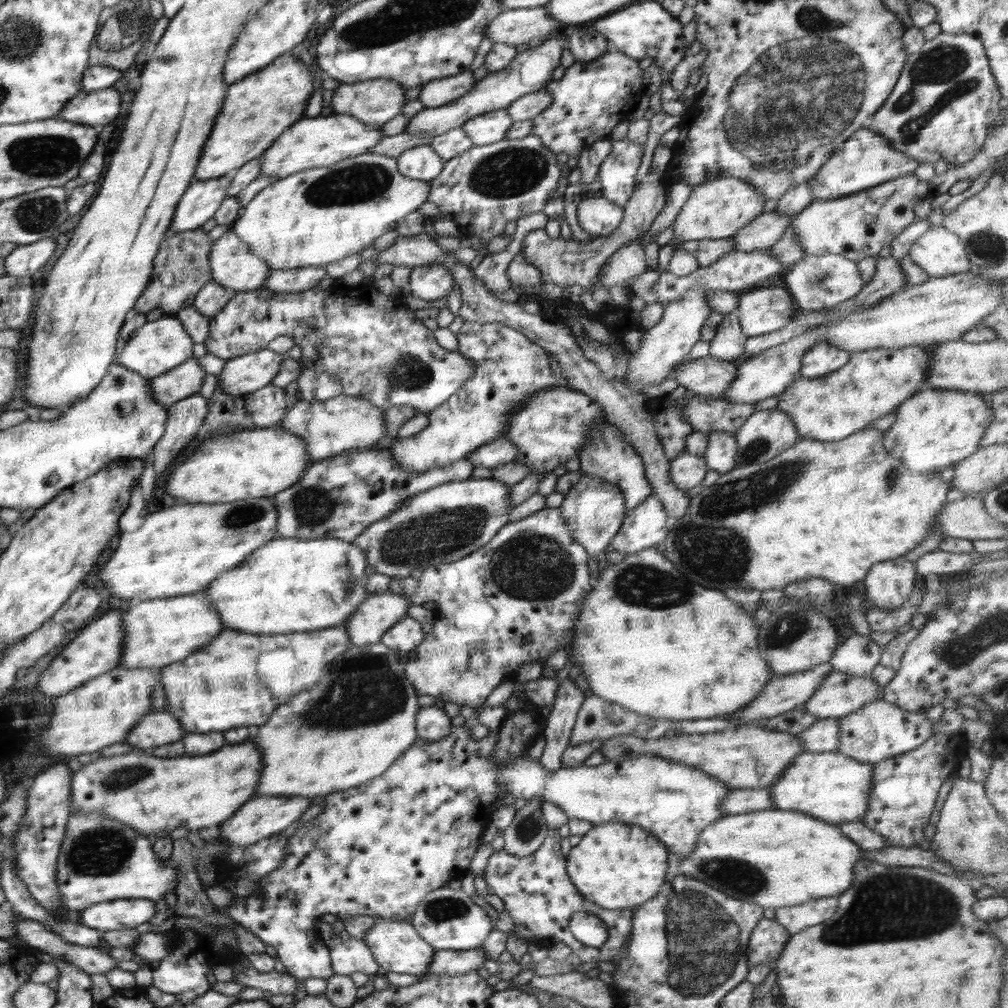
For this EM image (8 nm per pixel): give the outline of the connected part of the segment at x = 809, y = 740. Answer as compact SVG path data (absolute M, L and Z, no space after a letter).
M840 718L818 719L798 734L808 752L832 752L840 746Z

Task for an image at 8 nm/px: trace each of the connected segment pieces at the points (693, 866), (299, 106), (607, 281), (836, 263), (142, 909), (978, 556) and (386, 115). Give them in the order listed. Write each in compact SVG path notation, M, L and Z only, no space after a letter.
M762 809L730 815L706 826L698 836L694 852L680 860L679 875L704 882L737 900L756 904L762 909L780 909L806 903L812 898L829 898L846 893L855 878L855 865L864 859L865 850L844 835L835 823L808 816L806 813Z
M282 54L268 66L228 85L222 110L202 148L194 180L232 174L247 162L262 156L282 132L305 117L304 108L314 92L312 80L314 76L308 69L307 58L300 60L292 54Z
M630 243L620 247L607 258L596 278L596 283L601 281L608 290L615 285L625 286L628 278L644 274L647 269L645 249L638 243Z
M832 253L805 255L785 274L784 282L796 303L797 313L833 307L856 296L866 285L866 282L860 278L860 270L856 262L848 260L844 255Z
M140 898L110 900L80 912L80 923L102 932L134 929L156 914L155 903Z
M940 549L927 552L918 558L916 565L916 578L918 575L926 576L927 574L960 574L966 573L974 564L982 562L983 554L973 550L970 553L949 553Z
M378 77L355 83L342 82L336 90L327 95L327 100L332 105L333 113L358 117L366 125L383 126L388 120L401 113L402 107L407 102L405 90L394 79Z

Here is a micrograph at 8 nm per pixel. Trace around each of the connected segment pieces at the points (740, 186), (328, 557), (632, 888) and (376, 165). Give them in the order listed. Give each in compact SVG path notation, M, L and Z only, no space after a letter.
M725 176L697 185L674 220L674 238L671 244L687 240L719 239L734 236L738 230L748 226L754 218L764 213L766 197L757 192L753 184L742 179Z
M278 537L270 540L268 544L262 544L260 548L256 548L242 564L238 564L236 568L230 568L230 570L226 570L224 574L220 574L216 580L212 580L212 582L206 586L206 590L202 591L204 591L206 597L210 599L212 607L218 611L218 615L220 615L220 619L222 619L222 625L225 626L224 629L267 635L284 634L284 632L310 632L328 627L342 626L346 620L358 610L358 606L360 606L369 595L368 592L366 592L366 584L368 584L369 578L369 576L366 575L366 568L368 568L366 555L364 555L364 551L358 548L358 545L354 545L354 543L333 538L304 540Z
M615 822L599 824L583 834L579 844L571 848L566 860L567 874L583 897L600 904L602 909L636 909L634 906L640 906L656 896L666 883L669 851L656 835L641 826Z
M366 153L338 161L330 166L308 168L302 172L277 179L276 182L264 188L264 190L248 202L244 210L241 211L241 215L233 222L232 230L242 242L247 244L252 253L258 255L258 257L262 257L262 259L268 263L270 270L300 268L306 265L326 265L340 260L345 256L350 256L350 254L360 253L364 248L371 246L376 238L382 236L382 234L386 234L389 230L393 230L394 224L396 224L398 220L404 218L406 214L418 210L418 208L428 200L430 192L430 181L412 179L402 175L402 173L398 171L398 167L396 167L396 157Z

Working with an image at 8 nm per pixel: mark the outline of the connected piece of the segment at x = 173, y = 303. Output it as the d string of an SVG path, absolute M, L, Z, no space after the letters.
M201 227L165 237L160 242L158 254L154 256L154 268L148 287L142 292L133 313L146 315L150 310L160 308L165 315L173 315L184 308L192 307L196 294L206 283L212 281L212 269L208 261L212 244L214 240Z

